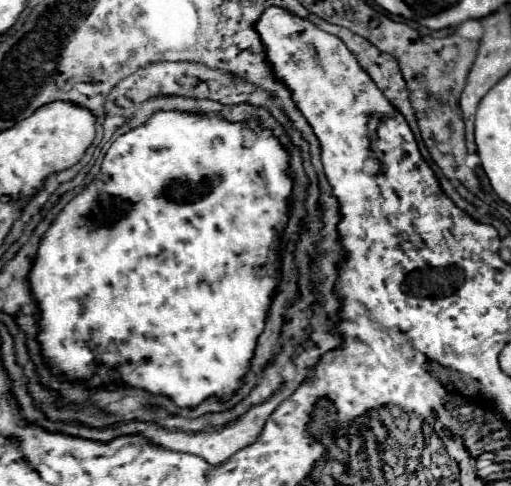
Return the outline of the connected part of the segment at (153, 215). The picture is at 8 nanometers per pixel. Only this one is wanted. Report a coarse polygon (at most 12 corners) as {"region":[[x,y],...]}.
{"region":[[156,111],[40,239],[54,375],[250,371],[290,153]]}

